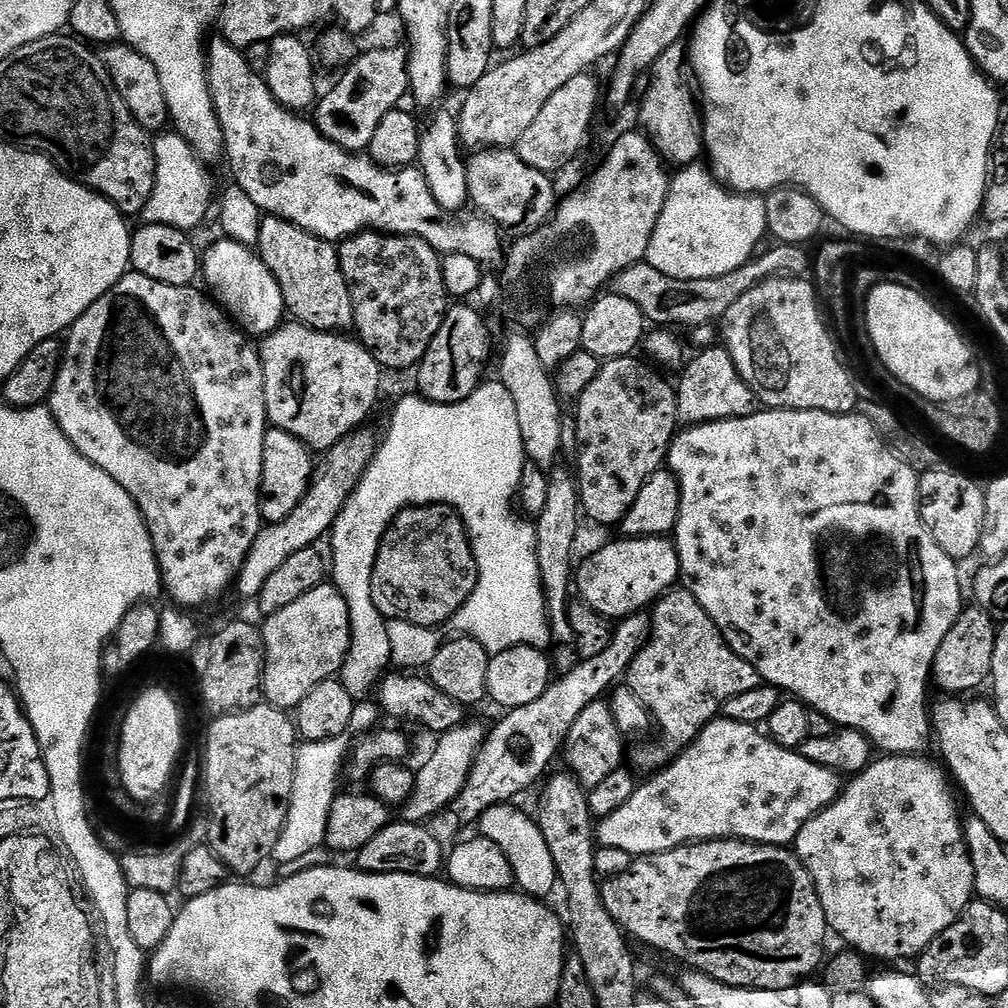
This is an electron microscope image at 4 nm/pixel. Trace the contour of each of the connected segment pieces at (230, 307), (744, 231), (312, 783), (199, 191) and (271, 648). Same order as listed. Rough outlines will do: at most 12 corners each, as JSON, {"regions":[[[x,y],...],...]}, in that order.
{"regions":[[[251,247],[203,253],[213,299],[247,335],[283,323],[277,279]],[[697,162],[671,177],[646,262],[718,278],[757,255],[763,195]],[[347,735],[297,747],[288,817],[271,854],[324,848]],[[177,132],[153,141],[147,224],[193,231],[212,201],[205,163]],[[325,582],[262,624],[263,699],[294,710],[352,641]]]}

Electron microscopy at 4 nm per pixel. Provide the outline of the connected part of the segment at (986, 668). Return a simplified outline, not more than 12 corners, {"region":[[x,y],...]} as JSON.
{"region":[[965,607],[931,679],[949,697],[989,683],[997,621]]}

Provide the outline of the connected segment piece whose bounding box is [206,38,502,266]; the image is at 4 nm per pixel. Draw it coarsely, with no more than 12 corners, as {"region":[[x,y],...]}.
{"region":[[207,45],[231,179],[318,238],[417,236],[482,266],[502,232],[444,212],[283,108],[241,49]]}

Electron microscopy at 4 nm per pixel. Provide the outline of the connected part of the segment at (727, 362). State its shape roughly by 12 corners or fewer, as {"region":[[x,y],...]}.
{"region":[[701,348],[675,385],[691,426],[750,416],[757,398],[727,348]]}

